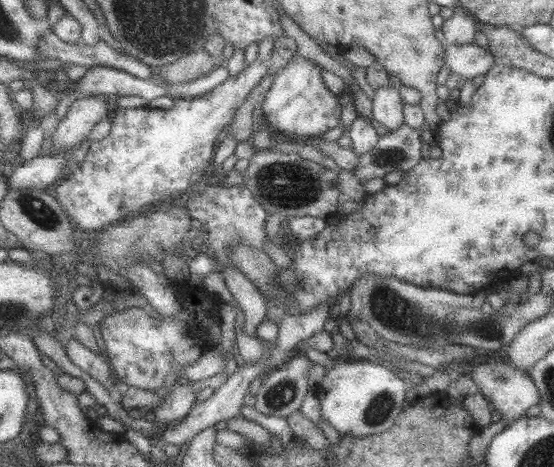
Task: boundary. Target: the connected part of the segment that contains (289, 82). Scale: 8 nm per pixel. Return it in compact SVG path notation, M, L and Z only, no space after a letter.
M299 57L278 72L260 107L263 111L263 120L266 120L265 124L270 127L276 138L288 134L292 138L303 140L303 138L317 138L326 130L338 126L340 104L336 102L336 97L322 84L316 63Z

